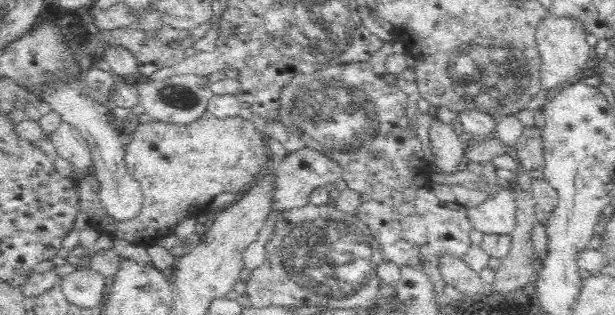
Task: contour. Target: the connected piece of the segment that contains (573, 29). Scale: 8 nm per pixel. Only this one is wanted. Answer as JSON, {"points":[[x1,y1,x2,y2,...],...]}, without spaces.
{"points":[[554,16,546,18,538,26,535,34,537,49,540,55,539,90,551,92,578,80,580,68,589,67,593,53,585,37,585,30,576,21,568,18,558,19]]}

